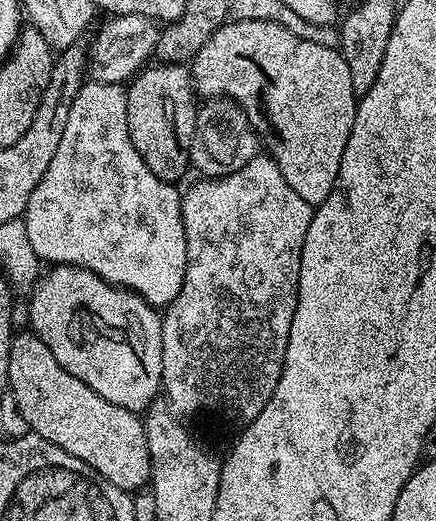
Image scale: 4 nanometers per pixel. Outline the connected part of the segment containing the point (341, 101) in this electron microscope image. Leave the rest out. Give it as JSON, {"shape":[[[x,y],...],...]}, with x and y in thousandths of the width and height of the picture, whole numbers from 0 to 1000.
{"shape":[[[541,36],[511,44],[486,71],[477,71],[477,79],[468,79],[433,131],[456,184],[534,190],[585,242],[610,238],[638,263],[624,274],[619,298],[674,369],[718,397],[750,382],[778,336],[780,309],[819,213],[821,184],[807,171],[805,132],[782,96],[718,84],[624,40]]]}

